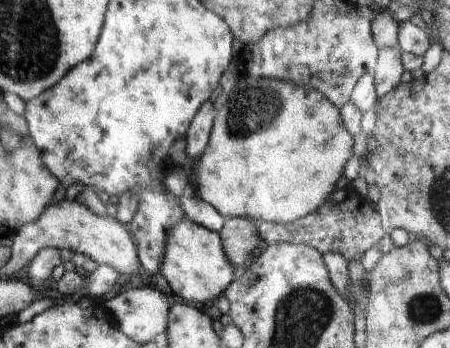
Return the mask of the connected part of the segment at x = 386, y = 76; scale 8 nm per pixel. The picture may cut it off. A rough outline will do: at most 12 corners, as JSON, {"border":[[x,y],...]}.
{"border":[[398,48],[379,51],[373,73],[377,97],[400,83],[405,69]]}

